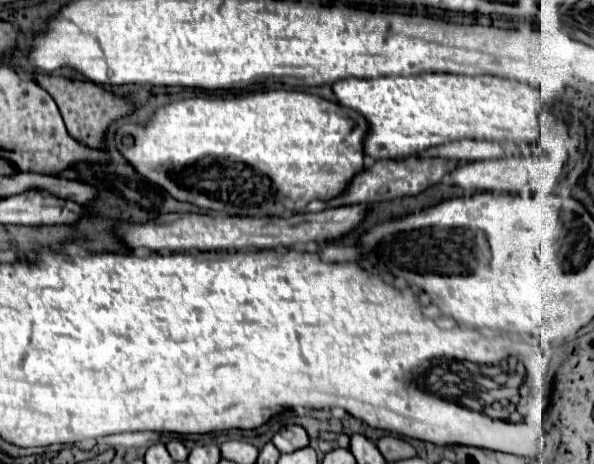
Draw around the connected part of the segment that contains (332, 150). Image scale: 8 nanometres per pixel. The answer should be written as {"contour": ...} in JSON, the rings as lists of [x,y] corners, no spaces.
{"contour":[[[269,90],[269,92],[251,92],[251,94],[243,94],[237,98],[225,98],[225,100],[223,98],[187,98],[187,100],[171,102],[171,104],[159,108],[147,126],[125,124],[117,132],[117,140],[119,140],[121,154],[135,166],[135,170],[139,170],[153,184],[167,190],[175,200],[189,202],[189,204],[195,204],[205,210],[217,210],[217,212],[225,210],[225,214],[229,214],[229,216],[281,216],[285,212],[303,212],[311,200],[329,202],[329,200],[341,196],[347,190],[347,186],[351,184],[353,176],[357,176],[365,168],[363,144],[365,144],[367,132],[369,132],[367,120],[351,108],[345,108],[341,104],[335,104],[335,102],[329,102],[329,100],[323,100],[319,96],[305,94],[305,92]]]}

